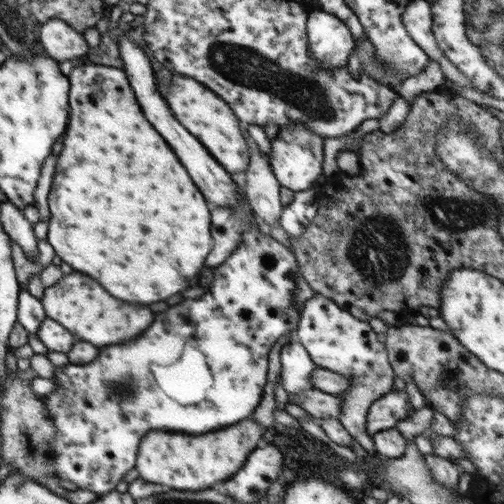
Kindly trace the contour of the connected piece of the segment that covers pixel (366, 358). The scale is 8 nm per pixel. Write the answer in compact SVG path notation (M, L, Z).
M316 292L314 297L303 304L294 339L304 346L316 366L353 378L347 393L340 396L341 416L338 420L364 450L376 456L375 442L366 430L367 414L370 405L393 388L396 376L386 347L378 342L370 323L358 320L348 311L342 310L335 301Z

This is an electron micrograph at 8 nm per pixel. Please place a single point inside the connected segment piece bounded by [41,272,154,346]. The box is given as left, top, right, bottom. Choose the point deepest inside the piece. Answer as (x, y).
(82, 306)

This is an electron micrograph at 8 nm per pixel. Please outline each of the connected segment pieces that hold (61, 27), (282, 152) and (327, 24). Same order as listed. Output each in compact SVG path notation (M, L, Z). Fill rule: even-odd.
M50 19L38 29L38 48L59 63L85 56L91 48L83 32L78 32L66 21Z
M290 123L279 128L277 135L271 139L271 151L268 156L277 181L282 187L289 188L296 194L317 186L316 179L323 174L324 139L307 126Z
M320 8L309 9L307 16L308 46L311 56L323 64L325 70L335 70L339 66L346 66L350 53L356 50L354 36L343 20L333 14L328 14Z

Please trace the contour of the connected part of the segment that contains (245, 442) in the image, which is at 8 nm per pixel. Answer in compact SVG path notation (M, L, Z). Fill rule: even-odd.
M252 418L200 436L150 430L139 444L135 468L144 481L158 482L174 490L202 490L236 474L263 437L260 424Z

